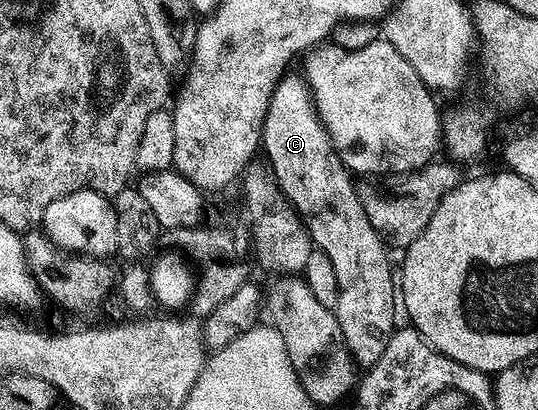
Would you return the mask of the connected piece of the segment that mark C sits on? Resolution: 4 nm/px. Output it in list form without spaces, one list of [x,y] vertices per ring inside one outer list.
[[[285,74],[273,91],[267,106],[265,125],[261,127],[263,156],[281,192],[301,216],[314,245],[335,266],[339,282],[339,302],[335,309],[345,348],[354,365],[368,370],[387,350],[387,342],[395,331],[392,306],[395,295],[395,272],[389,269],[386,241],[371,226],[367,210],[363,210],[354,177],[334,150],[327,130],[317,117],[309,85],[300,75]]]

